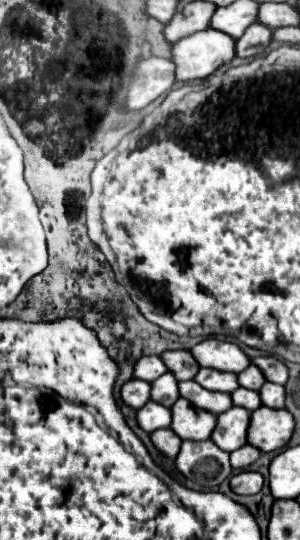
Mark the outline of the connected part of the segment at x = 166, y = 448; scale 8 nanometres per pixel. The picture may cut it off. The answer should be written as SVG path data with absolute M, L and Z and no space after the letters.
M170 428L152 432L152 442L154 442L154 446L156 446L162 454L166 454L166 456L170 456L170 458L176 458L176 454L178 454L178 450L180 450L180 444L182 444L182 440L180 440L178 436L174 436L174 432L172 432Z

